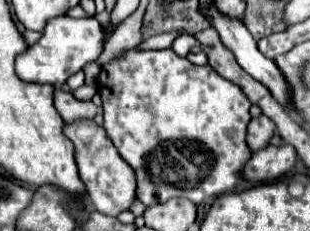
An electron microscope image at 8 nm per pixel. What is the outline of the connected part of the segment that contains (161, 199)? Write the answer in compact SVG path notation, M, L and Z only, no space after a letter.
M127 49L127 51L121 51L119 55L115 55L109 63L101 65L101 73L97 75L97 91L101 95L101 101L103 101L103 117L105 117L105 131L109 135L109 139L115 143L115 147L119 149L121 157L135 169L135 175L137 175L137 199L145 205L145 207L151 207L151 205L157 205L157 203L165 203L173 197L183 197L183 199L189 199L191 203L199 205L201 201L205 201L207 197L215 197L215 195L221 195L221 193L229 193L229 191L235 191L237 185L241 183L241 171L243 171L243 165L247 163L247 157L251 155L251 151L247 149L247 143L245 143L245 133L247 133L247 125L251 121L251 115L249 115L249 107L251 103L247 101L247 97L241 93L239 87L235 87L235 83L223 79L221 75L217 75L215 69L211 69L209 65L205 67L199 67L199 65L193 65L191 61L187 61L185 57L179 57L173 49L169 51L143 51L143 49Z

